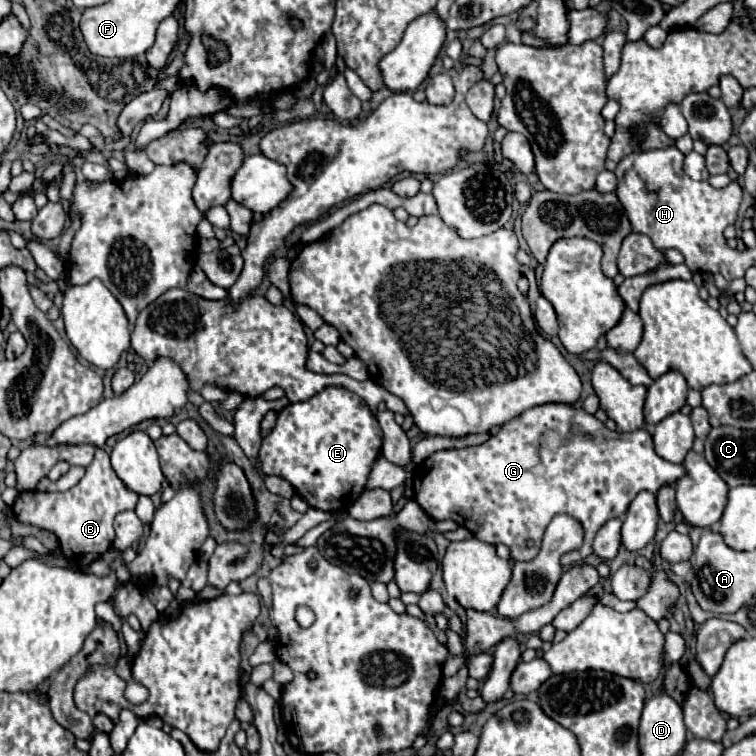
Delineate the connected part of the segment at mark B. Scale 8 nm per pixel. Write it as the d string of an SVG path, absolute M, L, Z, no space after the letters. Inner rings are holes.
M97 448L95 458L87 466L87 472L79 480L79 484L75 484L67 492L19 492L13 504L13 516L21 524L31 524L41 530L53 532L59 538L59 548L69 562L89 566L113 544L113 518L123 510L133 510L137 498L139 496L127 490L113 472L109 454L103 448Z

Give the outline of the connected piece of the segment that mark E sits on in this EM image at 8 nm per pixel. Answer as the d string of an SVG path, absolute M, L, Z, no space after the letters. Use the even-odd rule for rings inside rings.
M329 386L311 400L279 412L277 426L263 438L257 470L261 476L285 478L317 510L347 510L365 490L381 446L383 432L369 406L357 394Z

